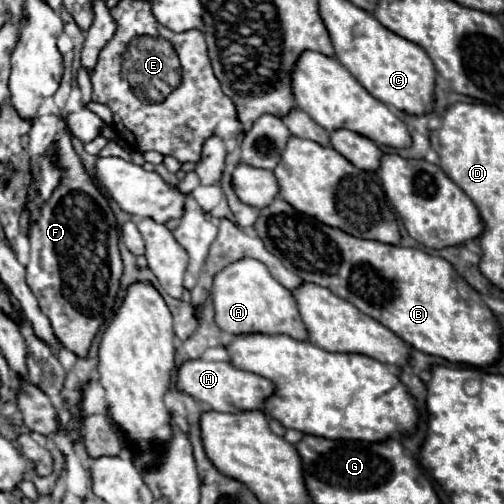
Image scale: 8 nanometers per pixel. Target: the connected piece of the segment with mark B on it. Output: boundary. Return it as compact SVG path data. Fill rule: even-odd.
M275 197L271 205L261 209L253 231L291 273L295 273L303 281L327 287L337 297L353 303L365 315L391 329L413 349L443 357L451 363L467 363L473 367L487 367L499 359L499 325L493 313L475 291L471 293L469 285L453 271L453 267L445 259L413 247L387 245L381 241L353 237L341 229L329 227L313 217L295 211L289 203L279 197Z

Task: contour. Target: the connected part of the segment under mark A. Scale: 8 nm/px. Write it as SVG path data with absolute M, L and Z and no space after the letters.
M245 257L221 269L213 277L209 297L213 304L215 323L219 327L221 345L207 347L199 359L212 356L217 348L226 350L225 345L230 343L237 333L285 333L299 341L307 339L307 329L299 317L293 293L285 289L281 283L277 283L271 277L271 273L265 269L265 265L257 259Z

